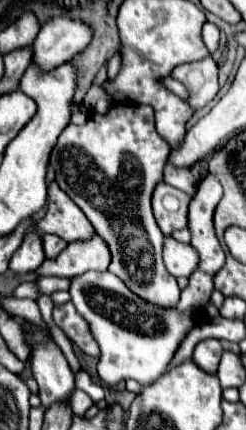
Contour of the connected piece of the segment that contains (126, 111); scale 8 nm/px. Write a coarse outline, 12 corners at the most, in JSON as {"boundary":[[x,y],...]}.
{"boundary":[[134,104],[66,126],[58,186],[134,294],[176,306],[150,208],[170,146]]}

